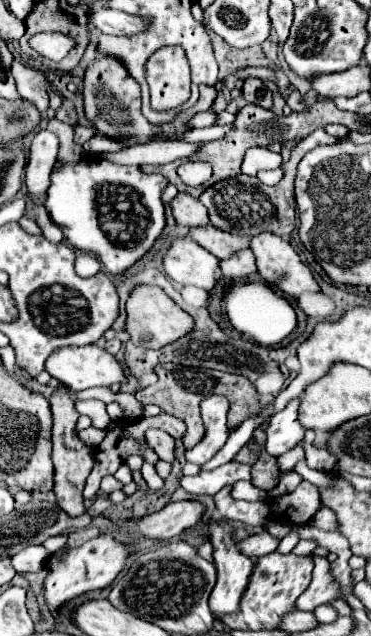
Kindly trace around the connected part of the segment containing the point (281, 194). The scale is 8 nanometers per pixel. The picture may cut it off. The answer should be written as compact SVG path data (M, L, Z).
M315 130L311 132L305 140L297 142L297 146L291 152L291 160L285 164L285 176L277 186L263 186L257 178L239 174L239 178L225 178L213 186L209 186L201 196L199 202L207 206L209 210L209 222L225 232L233 234L261 234L261 232L273 232L281 238L289 238L289 234L295 228L295 202L293 202L293 180L295 180L295 168L299 164L299 158L311 150L313 146L325 144L325 142L335 142L333 136L329 136L325 130Z

